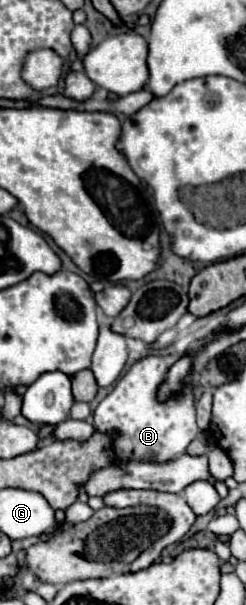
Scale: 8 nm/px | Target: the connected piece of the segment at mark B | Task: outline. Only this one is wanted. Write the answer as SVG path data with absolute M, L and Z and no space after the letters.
M144 357L134 363L130 371L116 383L114 391L98 405L94 411L94 425L98 431L118 429L120 437L114 443L118 461L142 459L150 463L166 463L186 453L186 447L192 439L198 437L196 411L194 411L194 395L192 387L184 387L182 399L170 399L166 403L158 403L154 399L154 391L158 383L166 377L168 367L178 357Z

